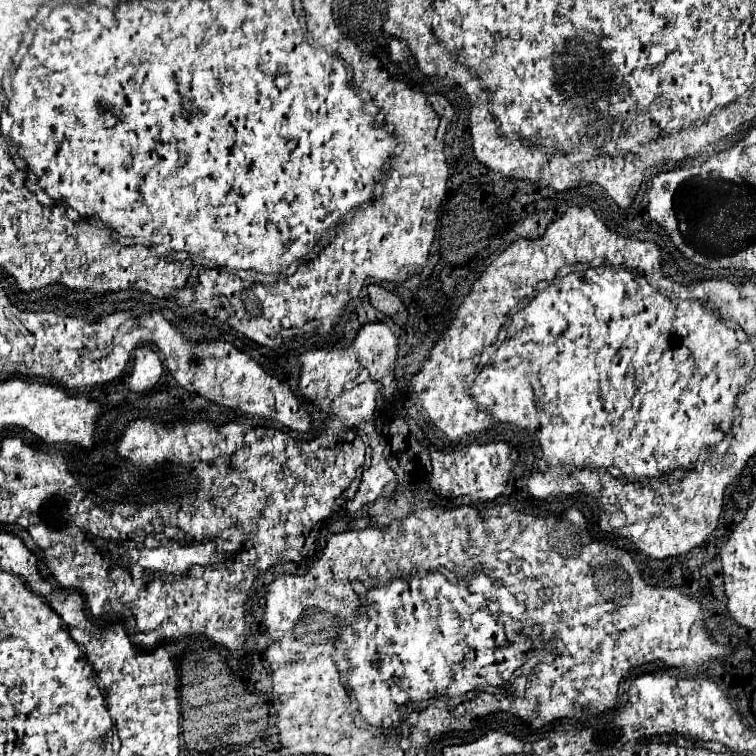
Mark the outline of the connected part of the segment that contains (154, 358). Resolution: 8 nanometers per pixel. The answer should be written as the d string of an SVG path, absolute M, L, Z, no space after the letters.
M147 345L137 347L133 351L133 373L131 373L133 377L129 381L129 389L135 393L141 393L153 387L161 373L163 373L163 365L159 355Z

